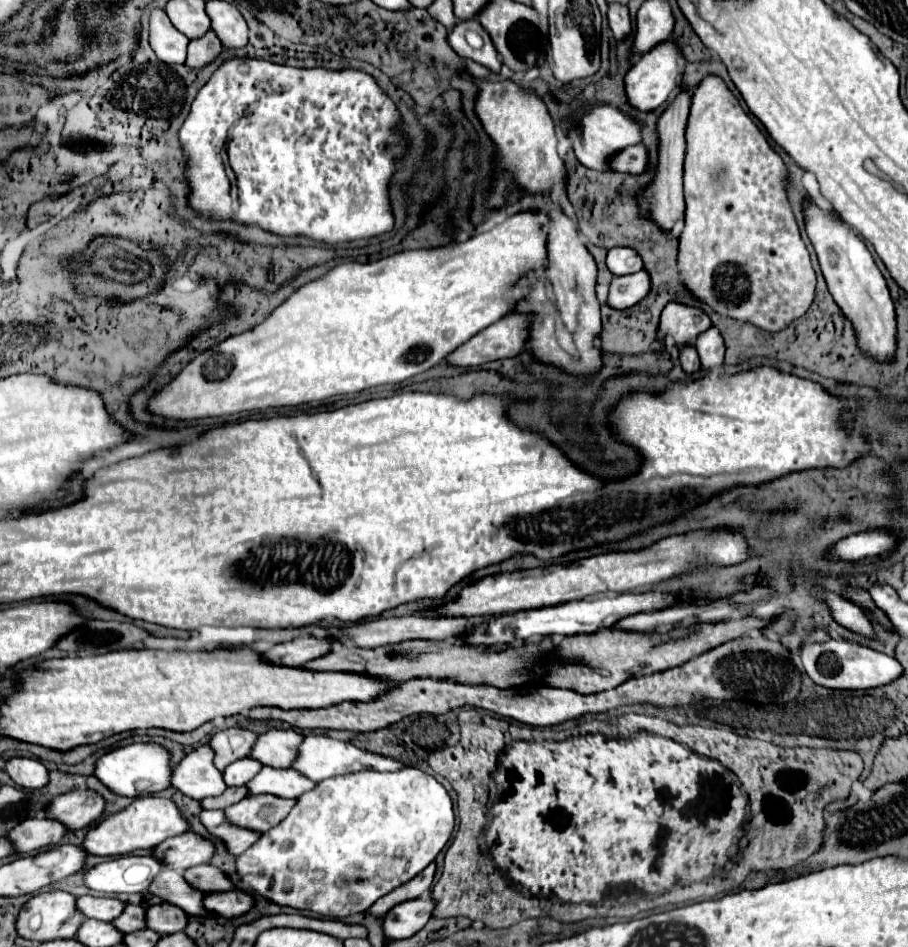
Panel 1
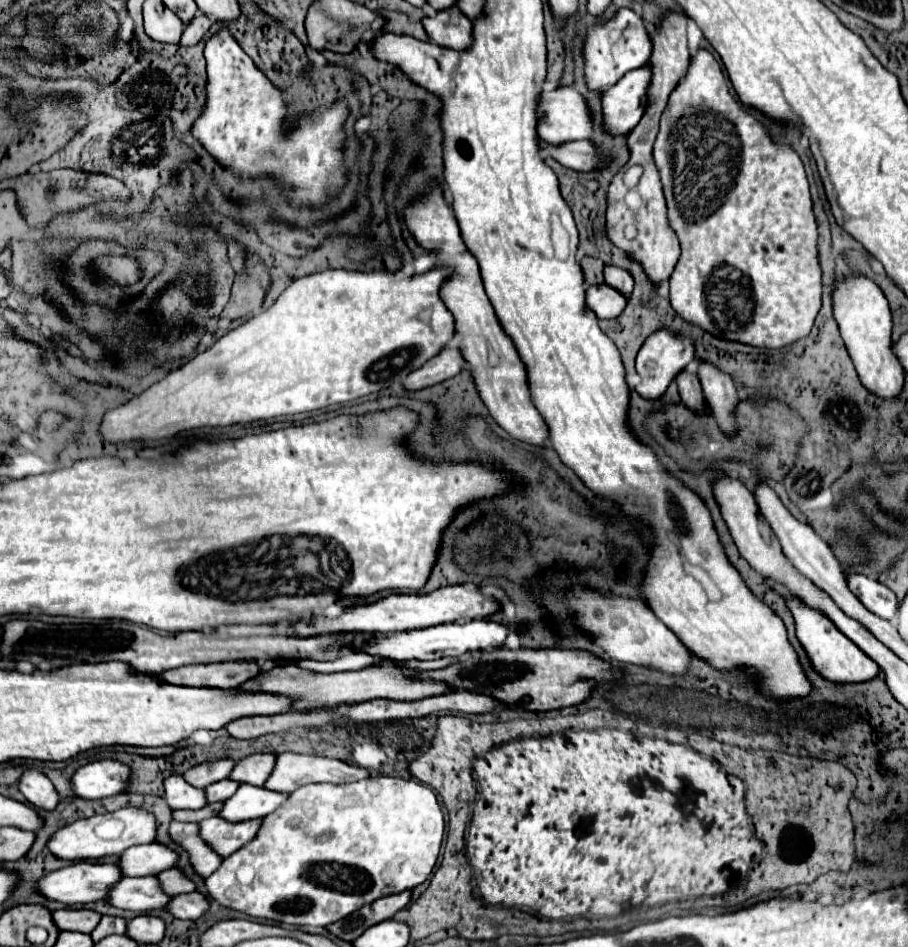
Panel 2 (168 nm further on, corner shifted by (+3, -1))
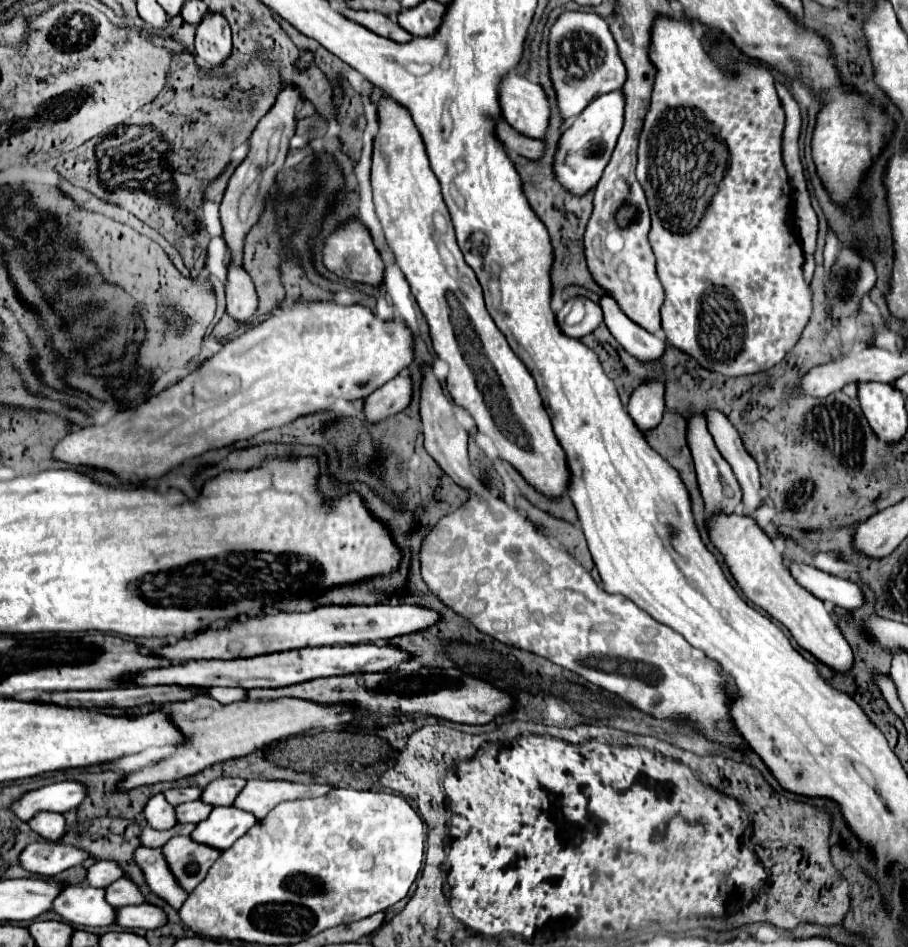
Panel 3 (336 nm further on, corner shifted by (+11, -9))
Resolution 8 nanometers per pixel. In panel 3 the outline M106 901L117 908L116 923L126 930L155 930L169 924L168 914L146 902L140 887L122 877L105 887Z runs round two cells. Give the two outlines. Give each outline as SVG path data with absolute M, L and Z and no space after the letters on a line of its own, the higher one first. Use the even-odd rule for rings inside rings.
M122 877L122 879L115 880L114 883L105 887L106 901L110 903L110 906L115 908L126 907L129 905L142 905L146 903L146 897L142 895L140 887Z
M146 902L117 908L116 923L126 930L155 930L167 926L169 919L163 909Z

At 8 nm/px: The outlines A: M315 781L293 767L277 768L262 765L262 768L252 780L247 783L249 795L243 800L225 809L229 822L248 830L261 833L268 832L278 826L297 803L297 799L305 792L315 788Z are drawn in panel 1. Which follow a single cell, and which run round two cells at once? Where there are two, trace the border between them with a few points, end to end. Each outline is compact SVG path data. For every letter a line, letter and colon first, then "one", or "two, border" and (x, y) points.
A: two, border (249, 795), (272, 793), (282, 797), (297, 798)

